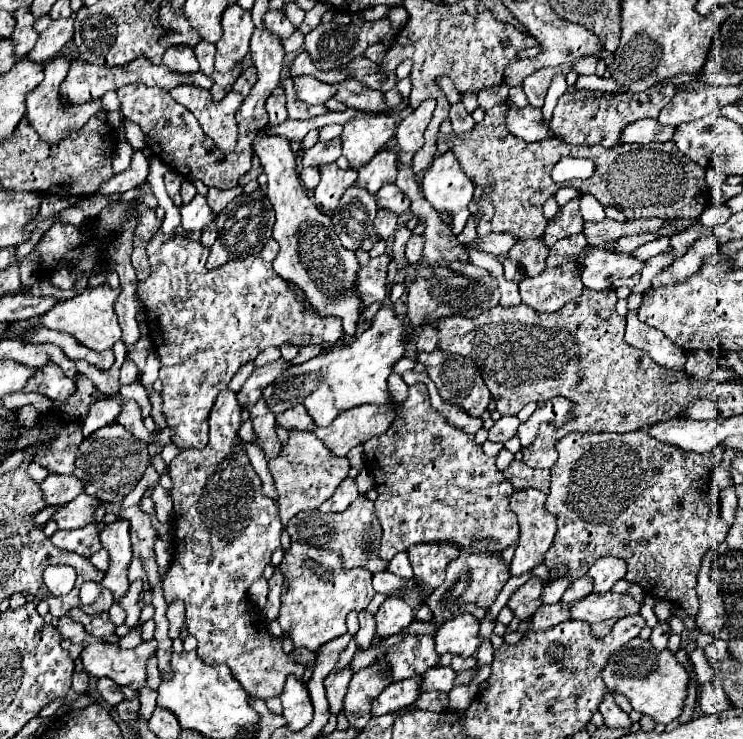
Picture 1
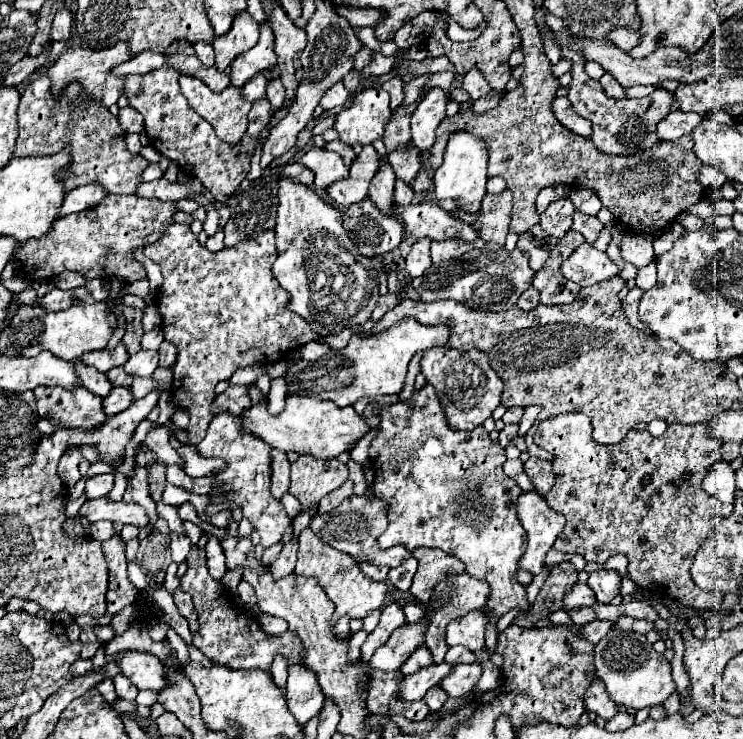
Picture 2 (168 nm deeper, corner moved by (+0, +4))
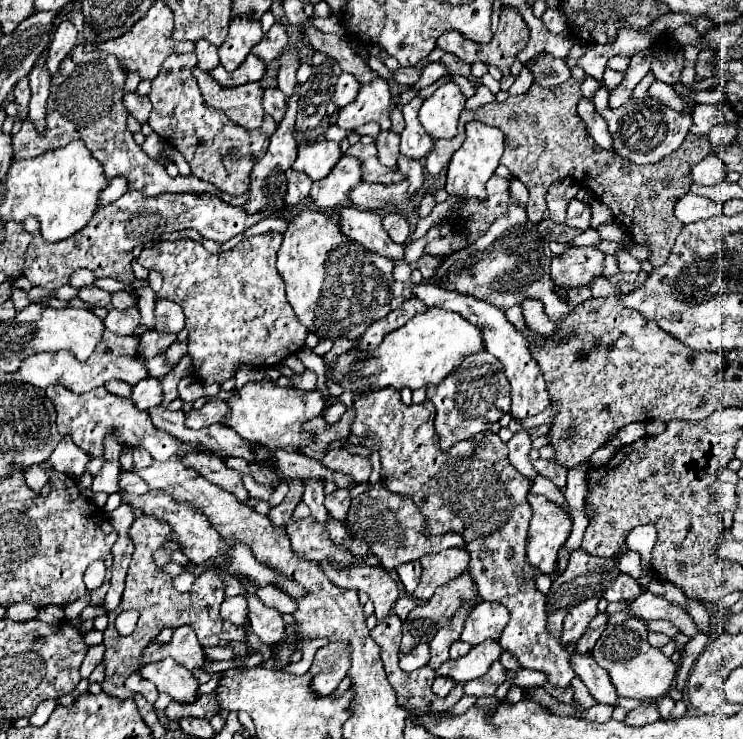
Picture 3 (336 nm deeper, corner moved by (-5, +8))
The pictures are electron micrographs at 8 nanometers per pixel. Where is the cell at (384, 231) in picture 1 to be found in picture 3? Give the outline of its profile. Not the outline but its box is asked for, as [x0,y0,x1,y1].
[376,131,400,167]

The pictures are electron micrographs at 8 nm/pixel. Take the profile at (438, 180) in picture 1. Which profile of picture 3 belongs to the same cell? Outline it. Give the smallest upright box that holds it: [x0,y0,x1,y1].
[446,121,504,201]

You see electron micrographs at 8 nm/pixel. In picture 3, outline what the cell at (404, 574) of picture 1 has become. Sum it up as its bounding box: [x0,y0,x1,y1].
[396,561,422,595]

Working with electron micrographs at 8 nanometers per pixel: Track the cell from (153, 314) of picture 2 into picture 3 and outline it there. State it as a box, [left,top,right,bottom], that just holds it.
[140,331,178,359]

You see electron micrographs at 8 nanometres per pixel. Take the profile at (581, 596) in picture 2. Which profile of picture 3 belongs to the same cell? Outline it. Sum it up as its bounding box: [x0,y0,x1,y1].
[562,599,598,647]

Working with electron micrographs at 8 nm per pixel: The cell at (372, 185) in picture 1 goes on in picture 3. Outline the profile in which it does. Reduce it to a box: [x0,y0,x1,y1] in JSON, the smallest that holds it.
[310,157,362,211]

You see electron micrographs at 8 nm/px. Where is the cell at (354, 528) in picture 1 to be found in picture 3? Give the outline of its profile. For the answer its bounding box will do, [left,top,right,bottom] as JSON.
[348,483,466,569]

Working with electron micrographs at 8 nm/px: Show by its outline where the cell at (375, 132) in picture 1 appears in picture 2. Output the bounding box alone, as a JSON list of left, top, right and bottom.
[335,89,393,145]

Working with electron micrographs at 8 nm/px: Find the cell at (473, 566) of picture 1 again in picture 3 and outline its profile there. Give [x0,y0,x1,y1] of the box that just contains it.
[428,603,474,669]

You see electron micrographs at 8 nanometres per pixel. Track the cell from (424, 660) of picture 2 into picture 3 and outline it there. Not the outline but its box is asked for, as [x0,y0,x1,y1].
[400,643,430,671]

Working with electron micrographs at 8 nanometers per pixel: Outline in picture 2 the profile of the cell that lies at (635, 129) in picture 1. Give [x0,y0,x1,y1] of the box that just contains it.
[657,111,703,141]

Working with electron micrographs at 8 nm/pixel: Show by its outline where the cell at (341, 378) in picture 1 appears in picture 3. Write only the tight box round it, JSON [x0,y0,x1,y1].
[332,309,484,391]

